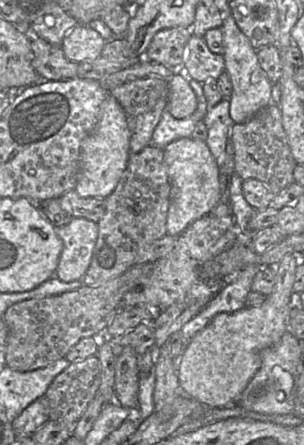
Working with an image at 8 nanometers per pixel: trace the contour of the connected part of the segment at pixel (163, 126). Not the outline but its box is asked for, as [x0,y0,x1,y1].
[149,79,208,149]

